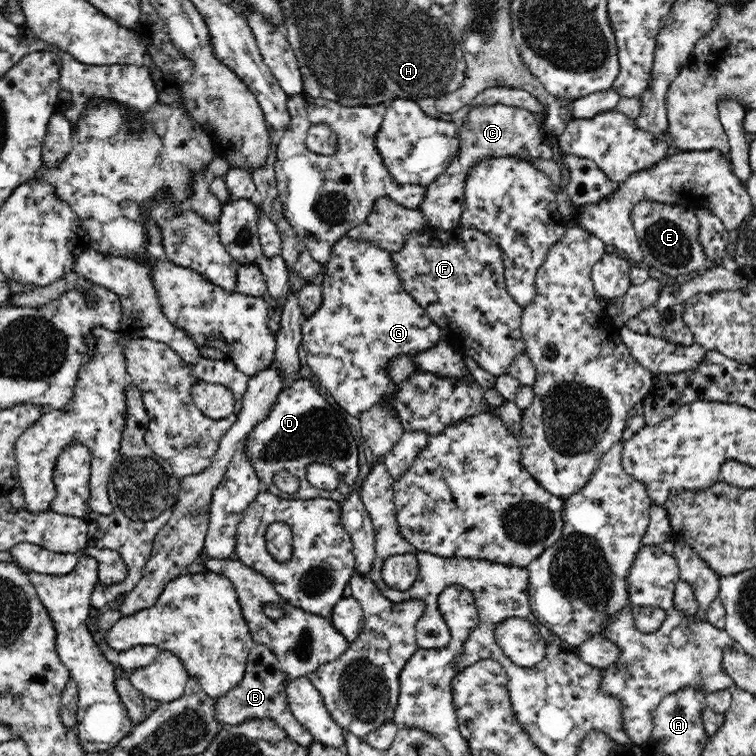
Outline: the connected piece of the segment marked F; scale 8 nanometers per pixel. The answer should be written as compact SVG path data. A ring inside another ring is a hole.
M429 225L406 236L405 246L391 258L406 292L432 317L440 327L441 338L458 354L468 355L482 369L498 376L508 372L515 356L525 352L521 336L523 308L507 291L502 252L489 236L476 228L439 230Z

